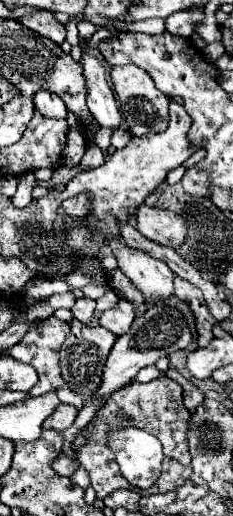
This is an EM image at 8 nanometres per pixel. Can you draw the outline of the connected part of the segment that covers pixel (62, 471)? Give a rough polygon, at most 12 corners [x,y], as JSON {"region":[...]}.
{"region":[[66,455],[54,461],[52,469],[62,477],[70,477],[78,467],[76,459]]}

